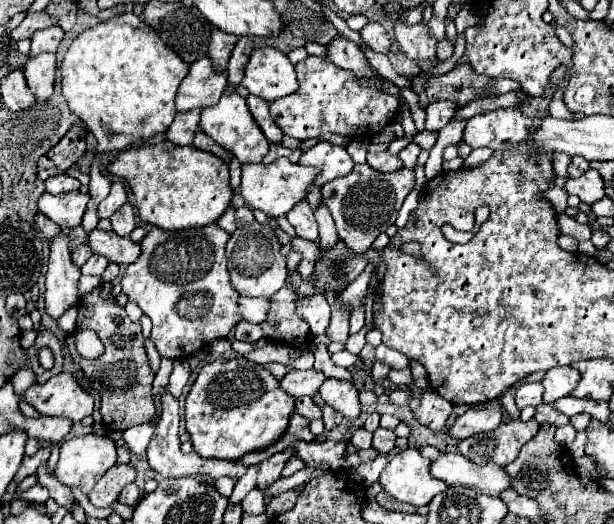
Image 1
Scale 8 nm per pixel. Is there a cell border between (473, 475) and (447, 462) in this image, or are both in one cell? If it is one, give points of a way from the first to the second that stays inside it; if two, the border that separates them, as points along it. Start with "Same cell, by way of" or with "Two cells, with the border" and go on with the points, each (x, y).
Same cell, by way of (459, 471)

